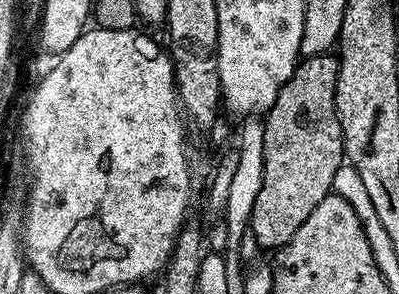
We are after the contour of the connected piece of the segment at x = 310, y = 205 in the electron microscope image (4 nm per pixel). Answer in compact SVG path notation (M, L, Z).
M333 54L325 55L308 55L305 56L295 67L292 77L288 77L288 81L280 89L280 93L276 97L276 101L270 107L269 111L264 115L264 151L263 151L263 185L260 186L260 193L256 198L255 208L252 209L249 228L254 231L255 237L259 241L265 239L275 239L275 244L281 245L287 243L296 233L296 229L300 229L300 225L304 225L304 221L308 221L308 213L312 213L312 209L316 209L316 205L320 205L320 201L324 201L324 197L331 194L334 185L334 174L339 165L344 161L344 152L342 149L342 130L340 129L340 121L336 113L336 81L338 80L338 61Z

